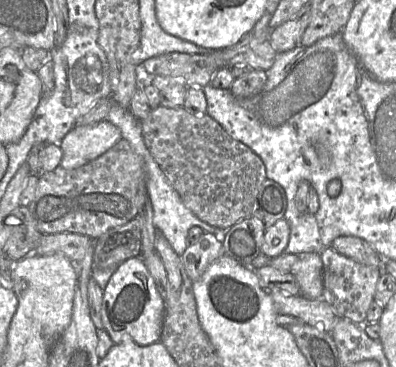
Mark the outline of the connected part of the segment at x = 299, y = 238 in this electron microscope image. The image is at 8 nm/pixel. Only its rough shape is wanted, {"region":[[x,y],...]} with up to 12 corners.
{"region":[[293,199],[283,218],[290,227],[284,253],[322,252],[314,215],[301,213]]}

